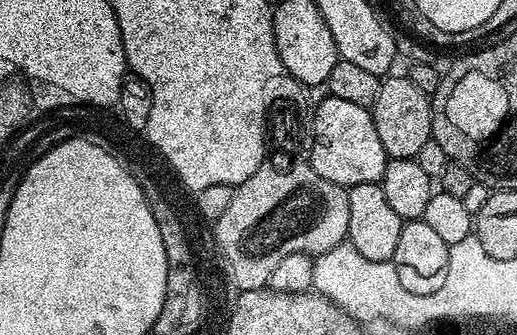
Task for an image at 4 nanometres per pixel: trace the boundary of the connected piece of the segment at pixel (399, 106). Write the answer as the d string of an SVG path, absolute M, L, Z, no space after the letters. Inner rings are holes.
M389 74L382 79L379 94L371 106L371 111L375 122L375 131L379 134L379 142L383 142L386 157L389 160L411 160L420 157L422 155L420 152L425 147L430 147L433 135L433 105L431 96L415 86L415 83L409 80L408 75L397 75Z

